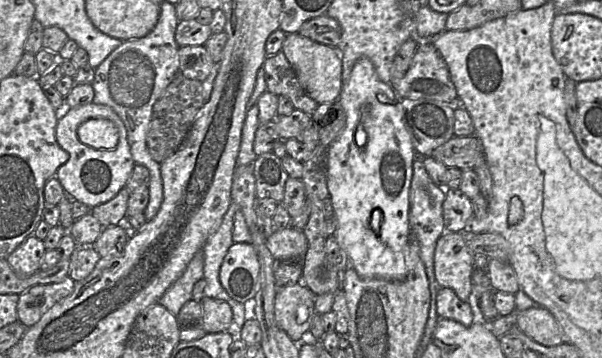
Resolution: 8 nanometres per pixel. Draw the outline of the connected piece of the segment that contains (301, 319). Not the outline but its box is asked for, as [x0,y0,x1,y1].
[274,282,315,341]

